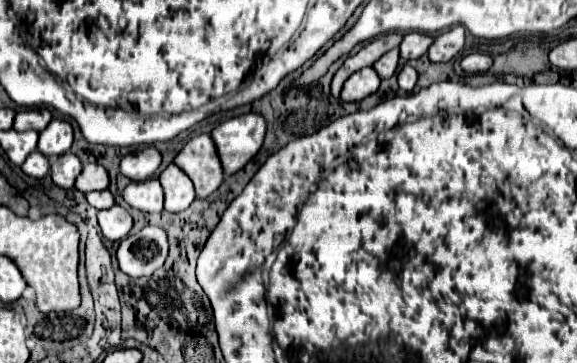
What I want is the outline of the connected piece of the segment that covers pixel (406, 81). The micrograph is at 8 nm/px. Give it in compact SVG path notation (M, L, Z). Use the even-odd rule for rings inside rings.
M406 63L406 65L400 69L400 73L398 73L398 87L400 87L402 91L410 93L410 91L414 89L414 85L416 85L416 79L418 79L416 69L414 69L410 63Z

